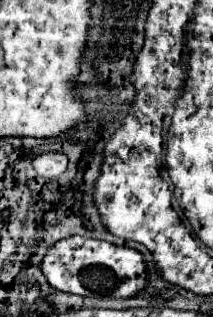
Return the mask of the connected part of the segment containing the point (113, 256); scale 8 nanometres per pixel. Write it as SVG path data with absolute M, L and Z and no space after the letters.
M78 235L56 241L44 255L40 269L54 289L82 297L128 299L148 285L146 265L138 251Z

